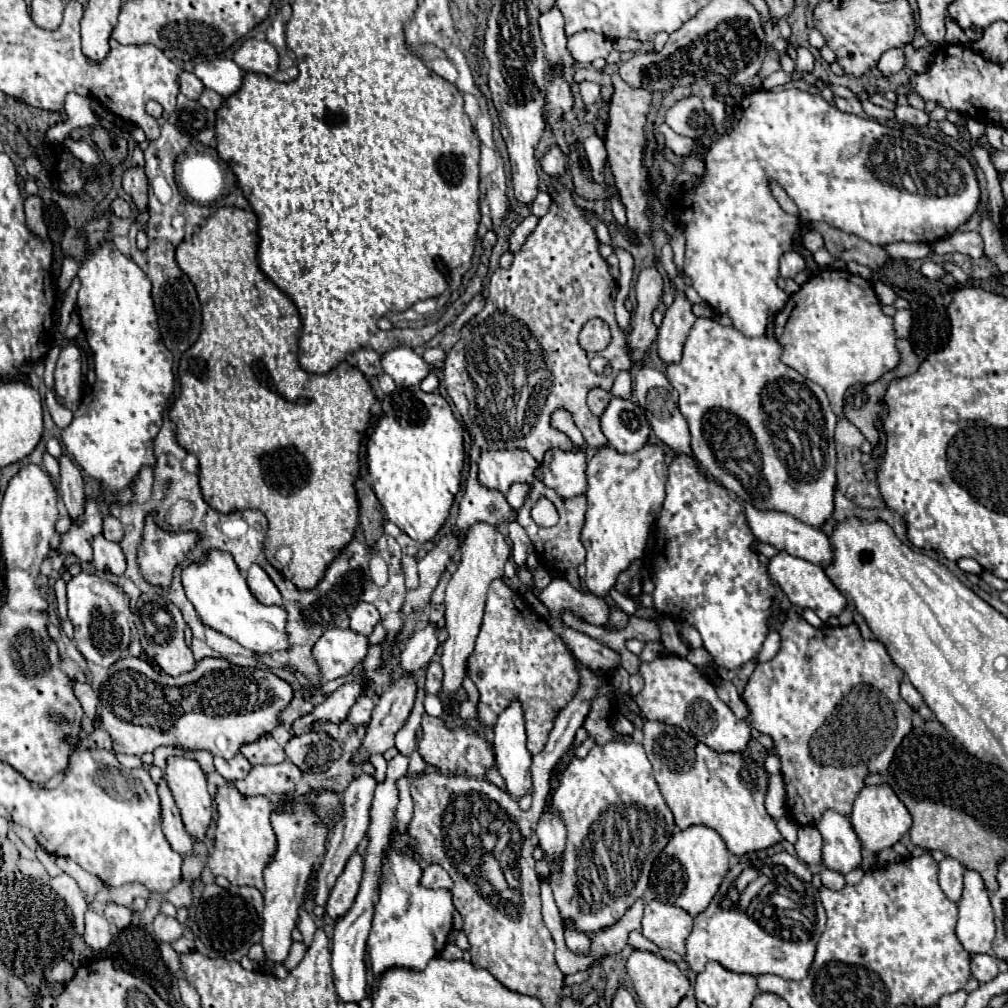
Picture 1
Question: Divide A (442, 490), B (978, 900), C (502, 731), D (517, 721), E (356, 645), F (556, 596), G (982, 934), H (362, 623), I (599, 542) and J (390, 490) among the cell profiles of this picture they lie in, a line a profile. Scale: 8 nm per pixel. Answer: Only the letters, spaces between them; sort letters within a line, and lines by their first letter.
A J
B G
C D
E
F
H
I

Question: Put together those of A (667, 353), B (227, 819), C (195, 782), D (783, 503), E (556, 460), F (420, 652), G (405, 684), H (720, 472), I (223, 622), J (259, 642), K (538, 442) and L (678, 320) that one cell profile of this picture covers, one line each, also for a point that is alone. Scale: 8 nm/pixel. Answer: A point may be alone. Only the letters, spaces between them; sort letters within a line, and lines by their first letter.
A L
B
C
D H
E
F
G
I J
K

